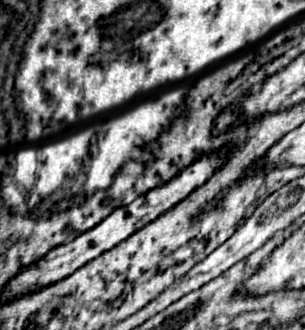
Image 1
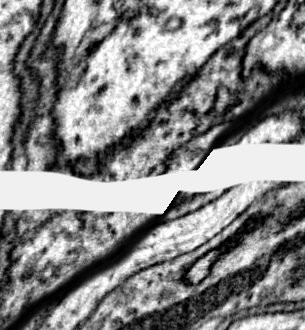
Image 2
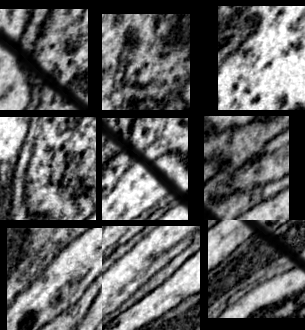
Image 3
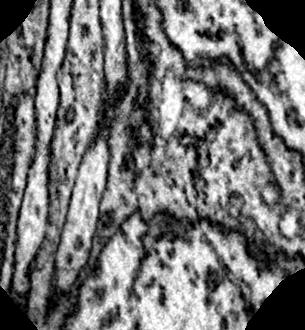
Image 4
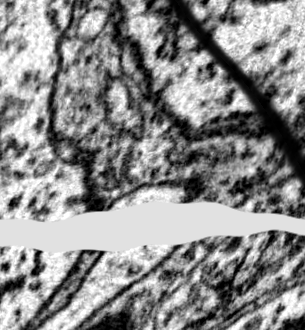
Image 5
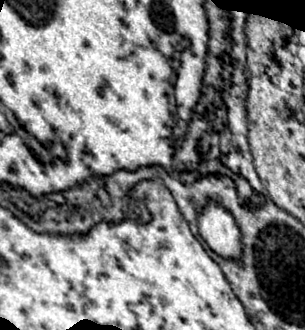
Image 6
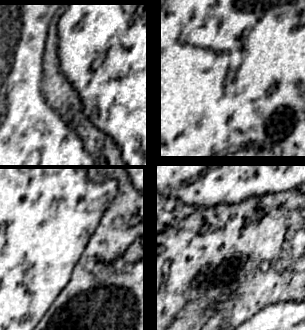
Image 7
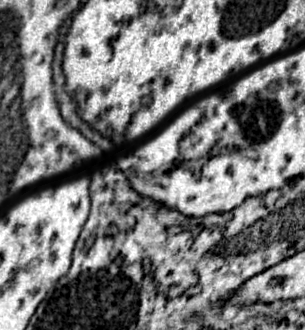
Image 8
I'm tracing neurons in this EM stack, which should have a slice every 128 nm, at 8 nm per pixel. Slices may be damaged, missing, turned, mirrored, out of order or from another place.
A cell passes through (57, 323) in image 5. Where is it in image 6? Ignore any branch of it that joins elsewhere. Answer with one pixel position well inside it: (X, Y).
(219, 228)

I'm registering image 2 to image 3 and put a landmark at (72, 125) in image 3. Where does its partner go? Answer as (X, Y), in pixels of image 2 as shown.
(75, 124)

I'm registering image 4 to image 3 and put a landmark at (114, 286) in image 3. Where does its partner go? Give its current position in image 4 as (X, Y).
(93, 49)

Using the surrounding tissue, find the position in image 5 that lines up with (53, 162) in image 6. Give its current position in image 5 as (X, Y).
(130, 48)

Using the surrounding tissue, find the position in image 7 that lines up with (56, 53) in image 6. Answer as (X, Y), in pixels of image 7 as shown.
(231, 26)

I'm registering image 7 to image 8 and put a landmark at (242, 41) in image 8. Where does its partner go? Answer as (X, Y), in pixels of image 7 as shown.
(241, 20)

